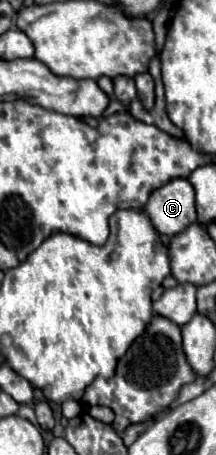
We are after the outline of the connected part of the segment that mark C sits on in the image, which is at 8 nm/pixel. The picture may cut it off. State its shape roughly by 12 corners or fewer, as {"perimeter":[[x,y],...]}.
{"perimeter":[[172,178],[152,190],[144,212],[160,234],[196,222],[194,188]]}

